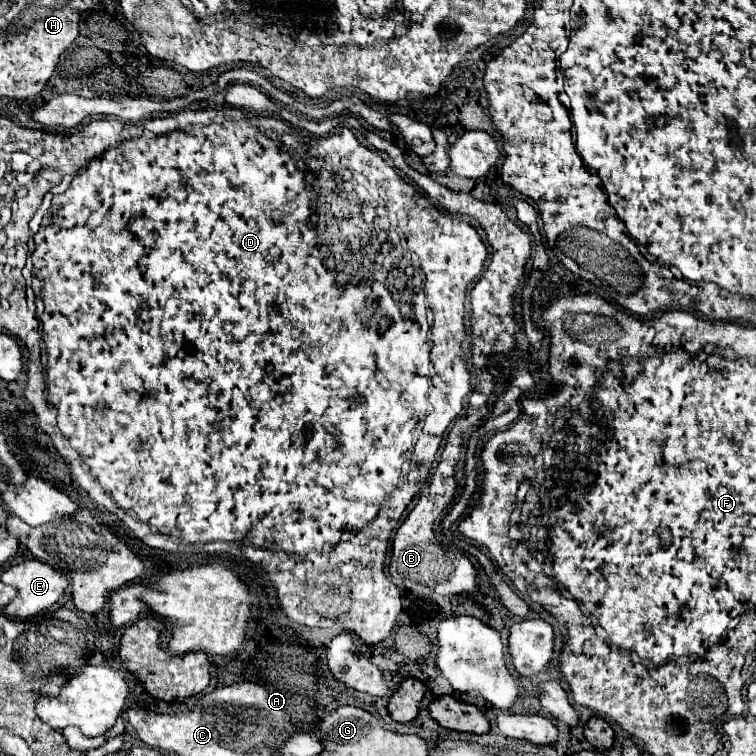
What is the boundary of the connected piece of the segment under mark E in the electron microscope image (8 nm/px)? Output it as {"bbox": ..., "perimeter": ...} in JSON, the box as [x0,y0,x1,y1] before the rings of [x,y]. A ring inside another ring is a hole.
{"bbox":[1,560,69,620],"perimeter":[[[27,560],[27,562],[11,566],[7,572],[3,572],[1,582],[17,588],[17,596],[5,606],[3,612],[11,618],[21,620],[30,619],[44,613],[47,608],[51,608],[65,594],[65,588],[69,586],[69,580],[67,580],[65,574],[53,570],[49,564],[39,562],[39,560]]]}

